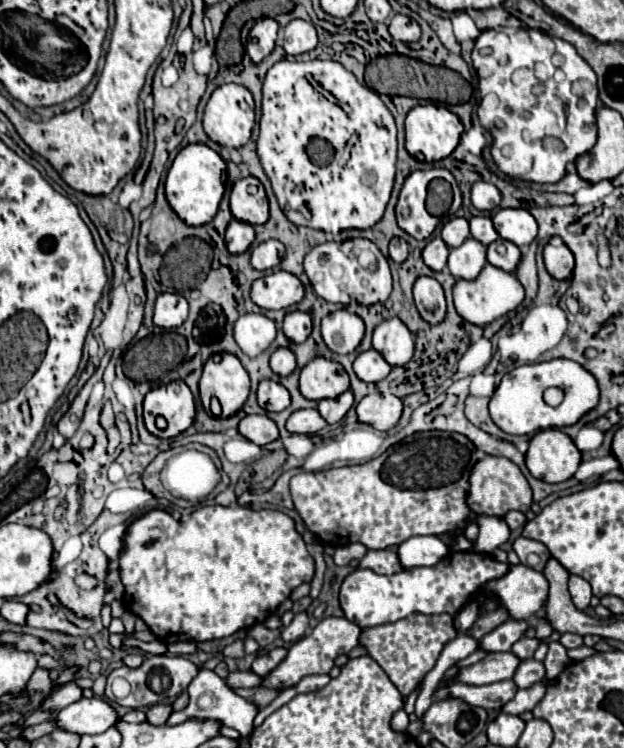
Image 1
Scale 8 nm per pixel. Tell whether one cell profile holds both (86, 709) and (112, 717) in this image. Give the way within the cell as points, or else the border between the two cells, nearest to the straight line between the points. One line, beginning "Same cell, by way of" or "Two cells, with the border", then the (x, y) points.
Same cell, by way of (99, 711)

